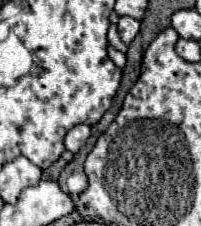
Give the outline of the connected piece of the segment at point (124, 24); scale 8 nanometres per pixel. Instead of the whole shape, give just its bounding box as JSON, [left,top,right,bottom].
[117,17,139,45]

